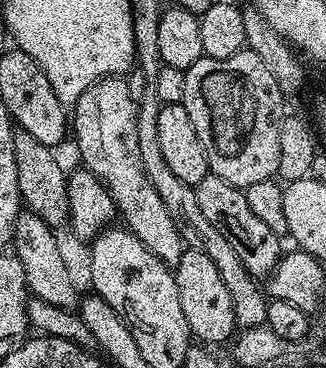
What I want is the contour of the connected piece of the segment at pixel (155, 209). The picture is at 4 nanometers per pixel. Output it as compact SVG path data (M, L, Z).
M121 75L108 76L98 80L84 94L80 94L78 101L72 106L72 140L78 143L78 152L82 155L85 171L91 172L94 177L102 181L102 184L110 191L114 199L116 212L119 217L123 216L125 227L131 234L140 238L160 262L171 266L178 264L184 251L182 243L182 231L172 222L172 214L164 206L156 186L148 182L148 174L144 174L144 166L140 162L140 149L136 138L136 114L138 102L133 101L128 94L128 86Z

